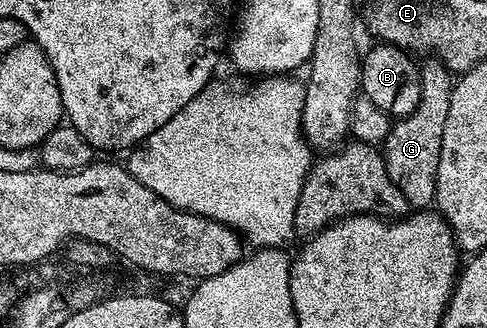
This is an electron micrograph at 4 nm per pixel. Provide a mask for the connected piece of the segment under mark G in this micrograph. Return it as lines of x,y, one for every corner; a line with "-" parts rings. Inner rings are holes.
431,57
427,64
419,67
419,84
421,95
417,101
417,109
413,113
396,118
391,125
386,139
381,144
381,154
385,161
385,169
389,169
389,177
393,177
393,185
401,189
408,204
415,209
427,209
435,202
435,186
437,185
437,161
441,161
441,137
445,137
445,117
449,117
449,101
453,86
452,72
440,59

